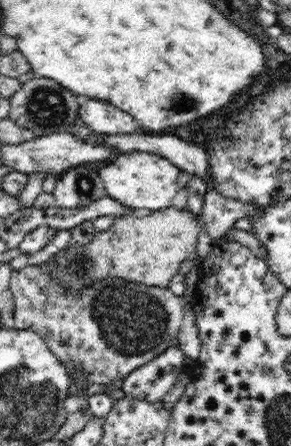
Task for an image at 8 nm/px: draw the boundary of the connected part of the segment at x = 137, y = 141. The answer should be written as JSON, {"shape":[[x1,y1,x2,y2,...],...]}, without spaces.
{"shape":[[76,126,70,127,70,132,76,134,78,138,86,138,92,142,106,142,108,146,116,146,119,151,127,152,148,152,158,154,165,159,168,159,174,166,177,166,181,171,187,172,192,176,199,177,204,180,208,189,214,188,214,182,211,176,211,166,209,155,203,149,190,144,174,135,173,132,169,135,164,133,130,133,130,135,98,135,88,128,77,128]]}

